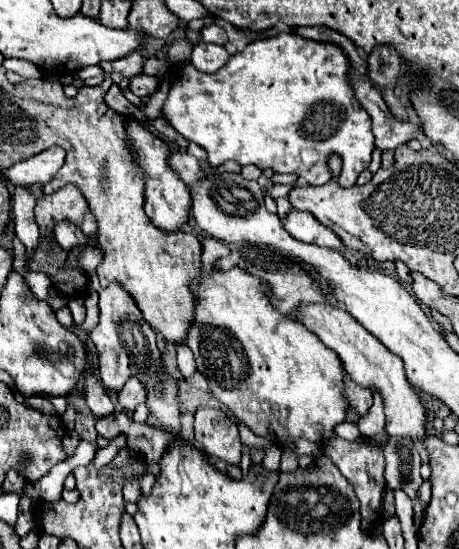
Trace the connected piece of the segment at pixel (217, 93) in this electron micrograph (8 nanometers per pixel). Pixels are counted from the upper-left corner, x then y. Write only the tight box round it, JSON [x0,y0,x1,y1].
[161,32,375,188]

